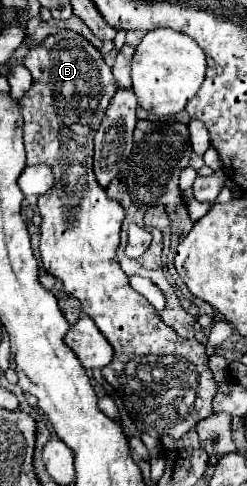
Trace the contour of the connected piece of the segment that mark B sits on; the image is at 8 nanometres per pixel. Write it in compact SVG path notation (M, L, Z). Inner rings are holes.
M62 29L44 43L32 47L24 61L26 69L32 73L32 87L18 101L24 119L24 145L30 163L44 163L54 171L54 187L50 193L40 195L38 209L42 215L40 225L40 257L44 269L62 281L64 293L80 301L82 313L90 315L98 325L102 335L114 349L110 365L102 369L104 379L122 397L122 403L132 417L140 433L148 433L160 441L160 437L184 437L198 421L210 417L212 399L216 395L216 381L208 367L208 357L204 355L204 345L198 339L184 339L176 335L172 327L160 321L154 307L130 287L126 273L122 271L116 249L120 245L120 225L124 221L124 209L118 201L108 199L106 191L98 185L92 171L94 153L94 133L108 109L110 99L116 93L112 69L104 63L100 51L82 35Z

